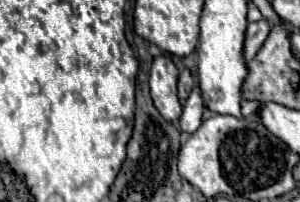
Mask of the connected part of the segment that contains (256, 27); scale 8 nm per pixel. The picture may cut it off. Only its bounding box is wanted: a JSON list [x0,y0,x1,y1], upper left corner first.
[245,19,271,61]

